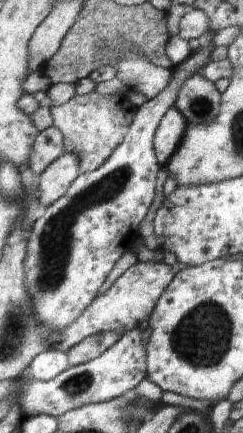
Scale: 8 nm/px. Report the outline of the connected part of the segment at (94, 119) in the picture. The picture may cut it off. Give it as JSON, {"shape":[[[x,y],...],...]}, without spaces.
{"shape":[[[96,91],[86,95],[74,95],[68,102],[54,104],[49,98],[53,125],[62,133],[64,153],[78,155],[81,174],[93,173],[116,152],[117,147],[129,132],[129,126],[137,114],[137,107],[127,94],[103,95]]]}

